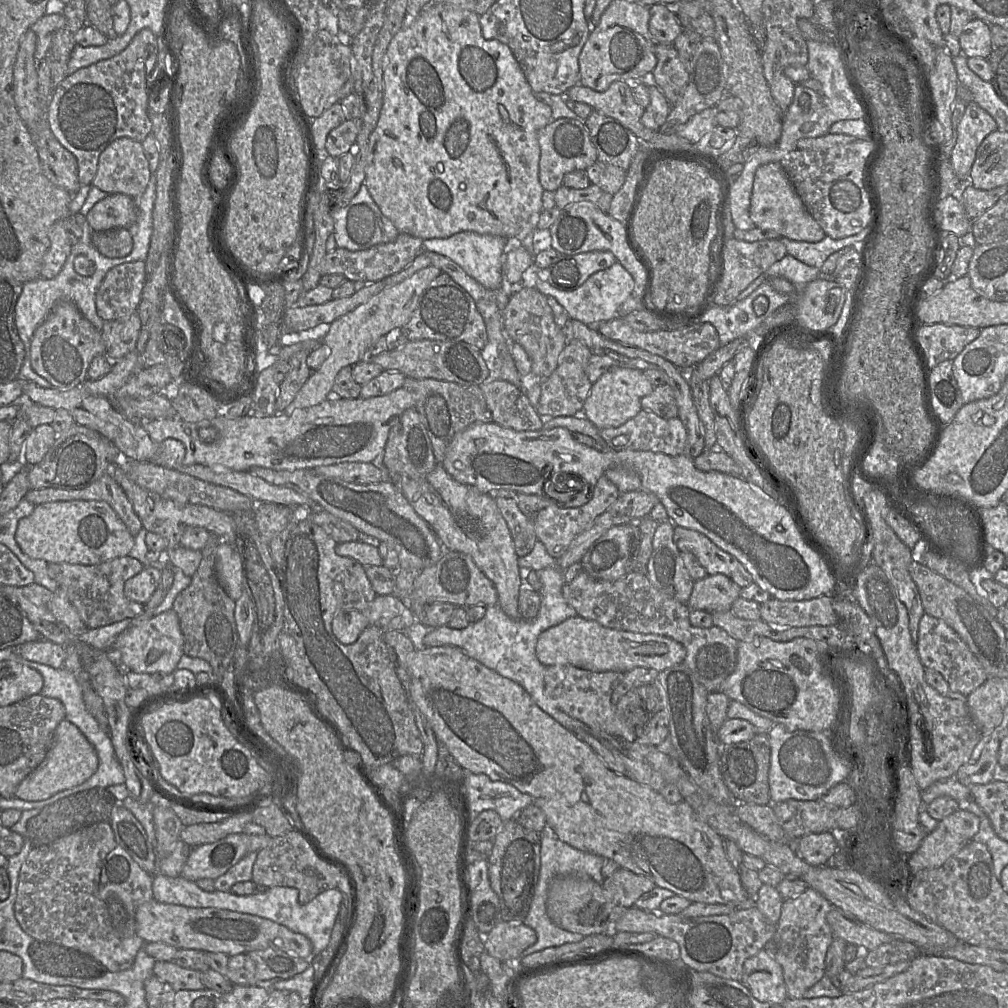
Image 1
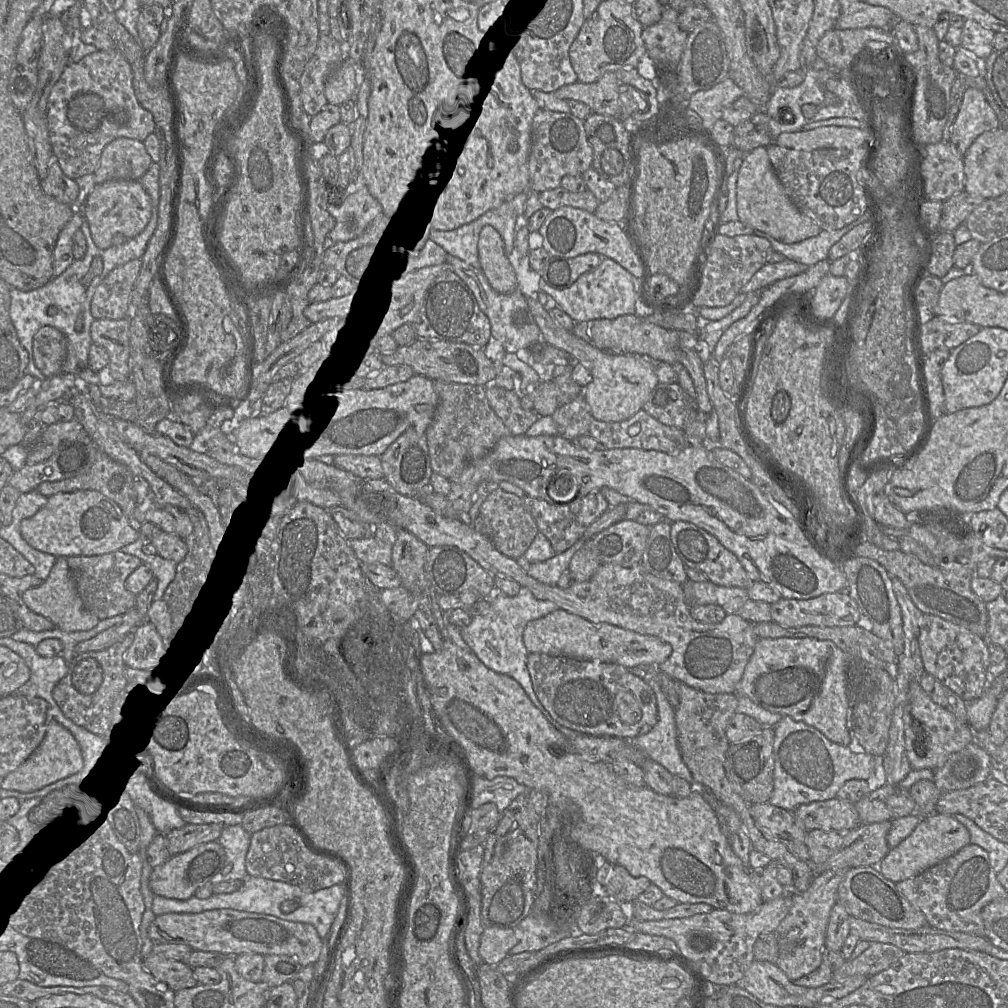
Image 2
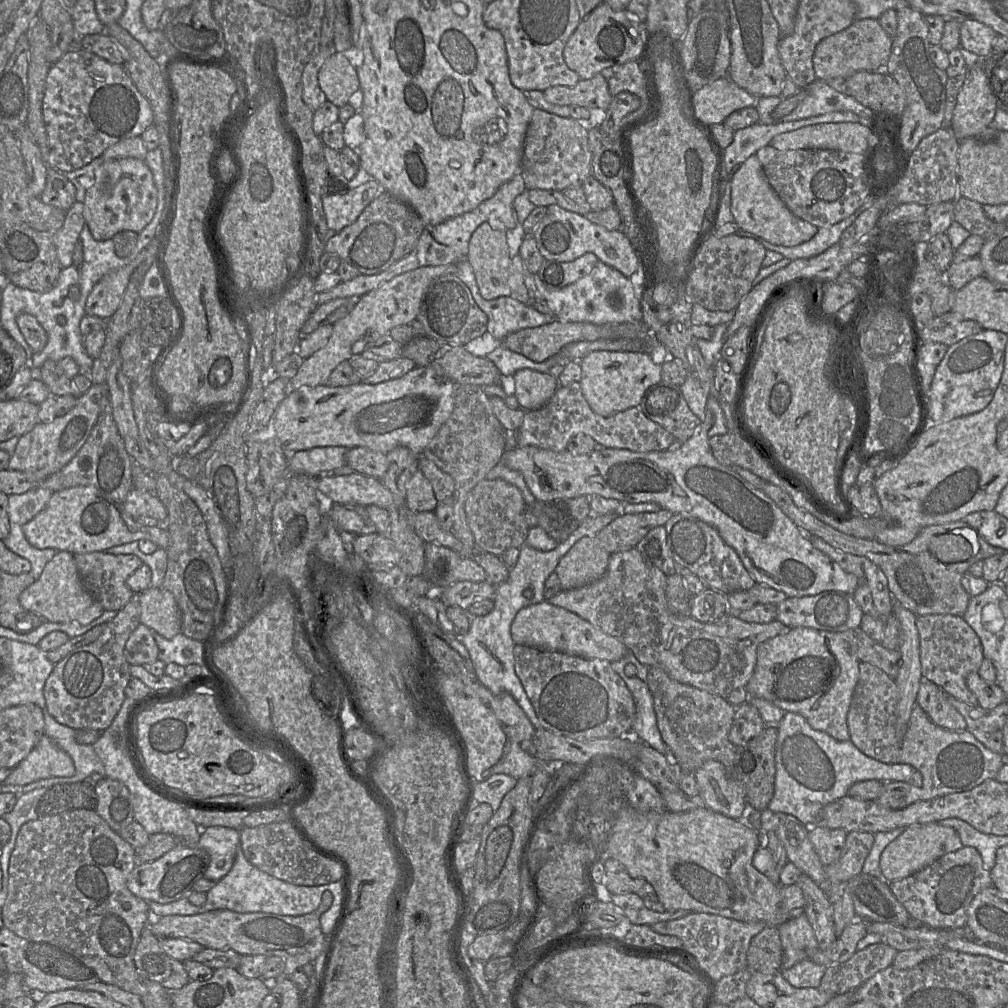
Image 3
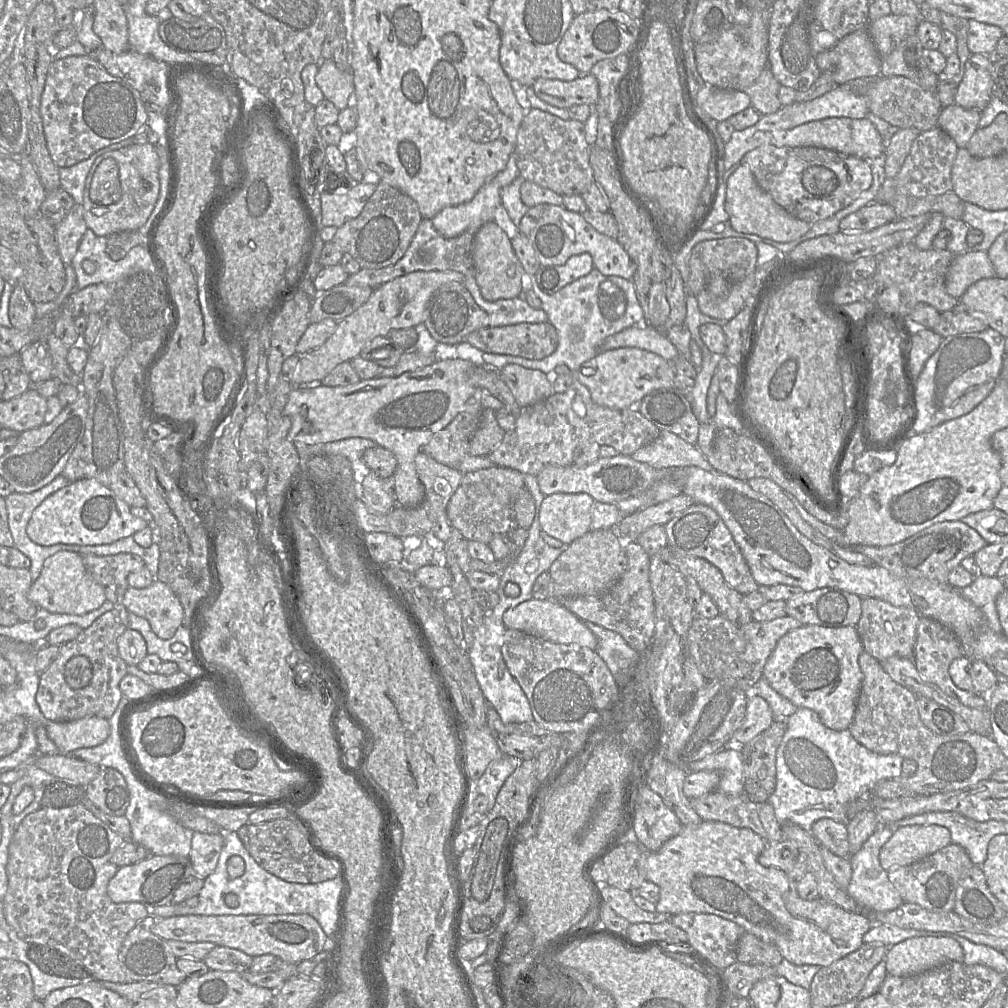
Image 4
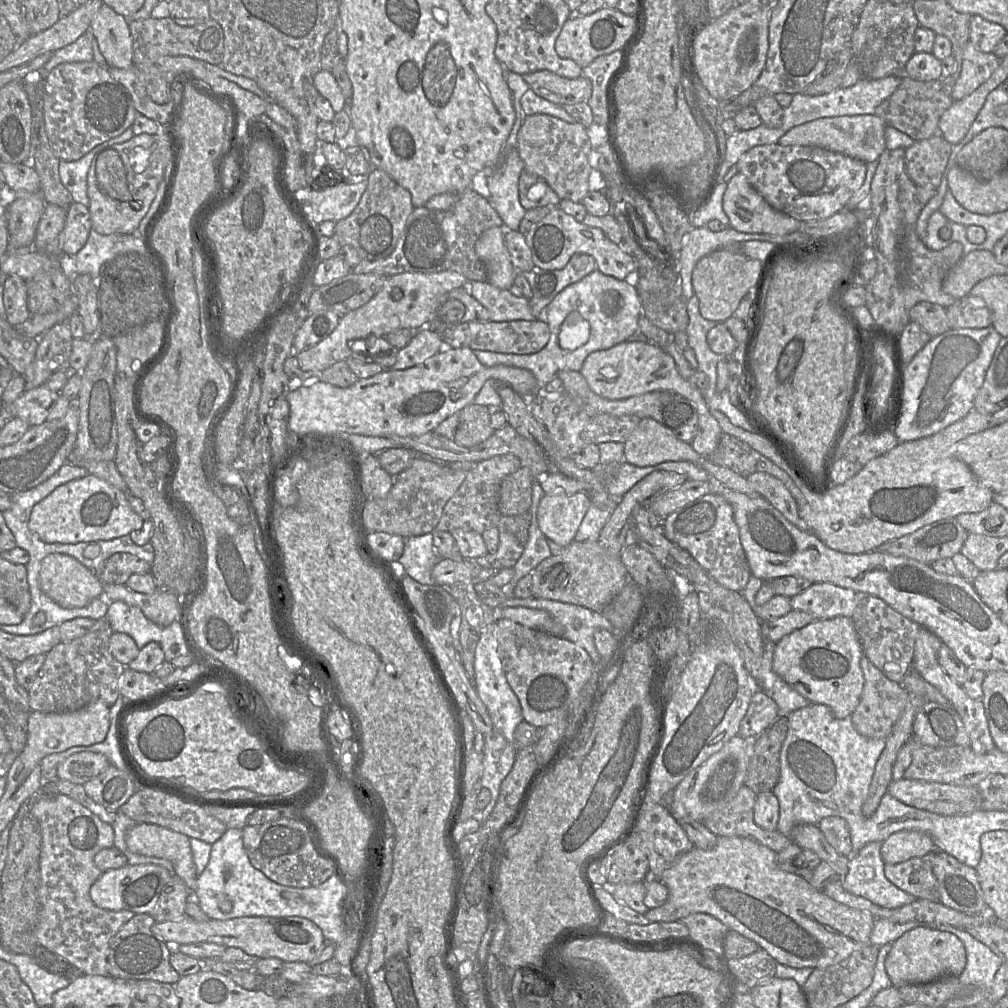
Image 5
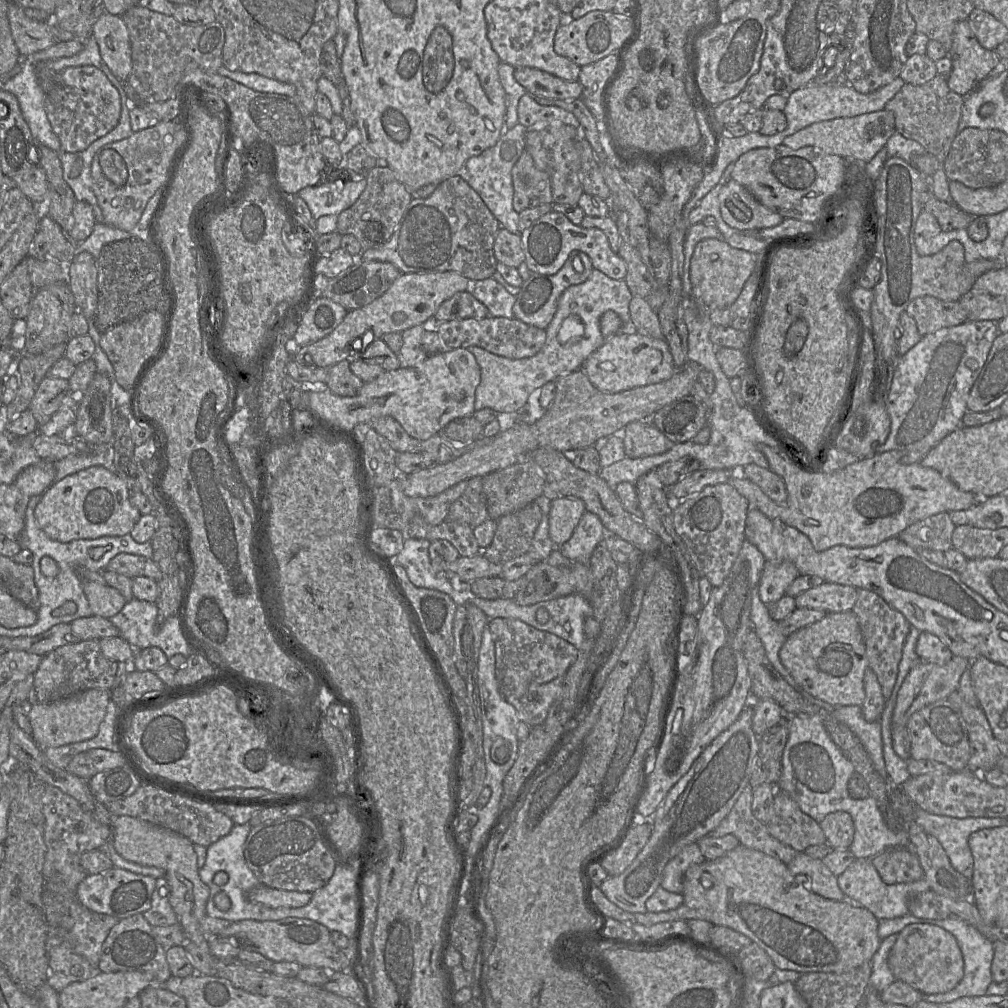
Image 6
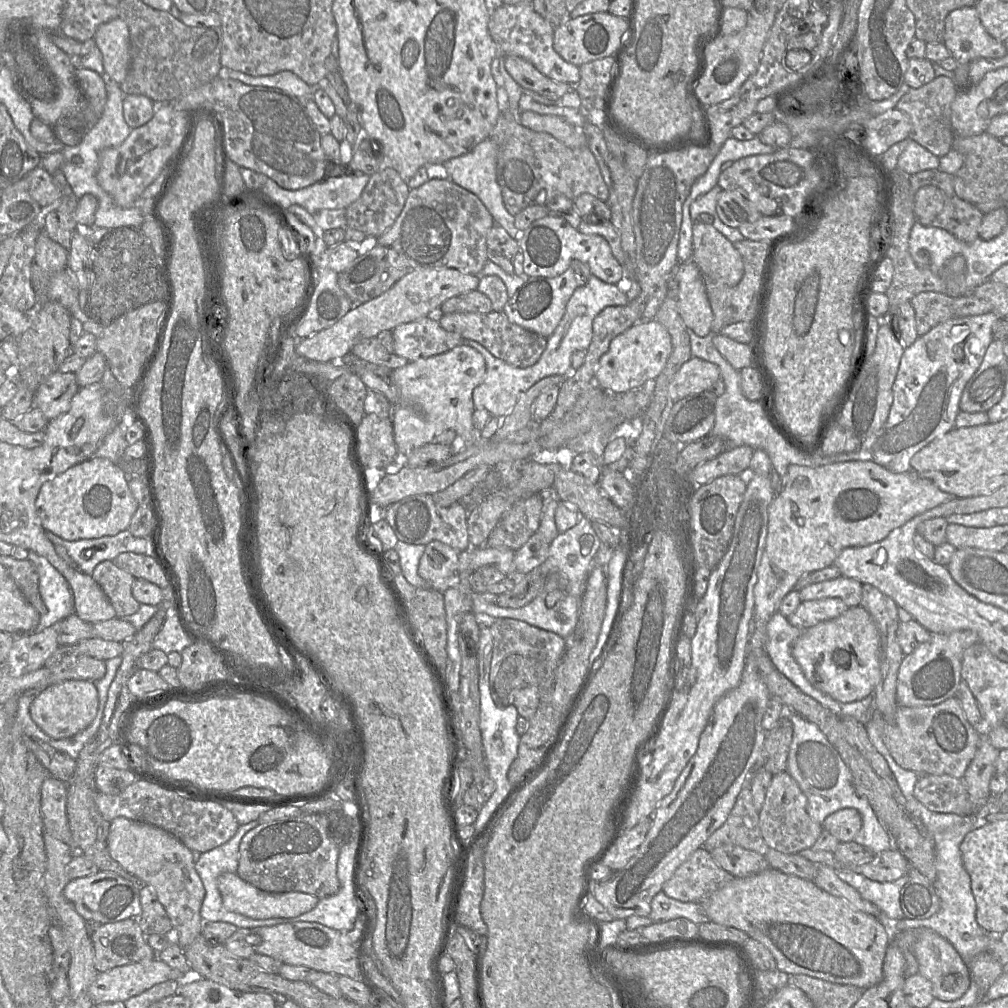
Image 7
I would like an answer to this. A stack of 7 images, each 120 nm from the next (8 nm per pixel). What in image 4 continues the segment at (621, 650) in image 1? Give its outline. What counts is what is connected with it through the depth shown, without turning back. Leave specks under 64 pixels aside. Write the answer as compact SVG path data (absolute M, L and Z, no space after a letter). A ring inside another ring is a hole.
M531 599L522 602L504 613L503 623L506 629L519 630L554 643L578 644L594 651L598 643L596 636L585 623L556 599Z

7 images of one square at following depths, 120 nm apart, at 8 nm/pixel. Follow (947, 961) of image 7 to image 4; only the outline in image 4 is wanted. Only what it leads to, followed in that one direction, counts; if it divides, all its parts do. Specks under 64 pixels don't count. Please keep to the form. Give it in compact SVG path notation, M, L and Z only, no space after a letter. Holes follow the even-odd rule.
M911 937L888 948L886 970L892 976L912 976L947 961L963 962L960 944L950 937Z

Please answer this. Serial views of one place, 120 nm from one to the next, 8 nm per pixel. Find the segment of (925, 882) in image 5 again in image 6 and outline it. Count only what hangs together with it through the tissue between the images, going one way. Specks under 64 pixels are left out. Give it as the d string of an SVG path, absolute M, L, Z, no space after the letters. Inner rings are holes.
M909 848L885 850L871 861L881 879L888 885L910 883L924 878L919 859Z

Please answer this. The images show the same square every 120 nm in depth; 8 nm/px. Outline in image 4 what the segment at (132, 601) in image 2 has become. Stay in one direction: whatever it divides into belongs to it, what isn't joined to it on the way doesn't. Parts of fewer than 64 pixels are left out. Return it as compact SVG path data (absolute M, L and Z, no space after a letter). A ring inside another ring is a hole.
M119 553L109 556L80 555L93 578L103 587L106 599L121 604L129 588L128 575L145 567L136 554Z

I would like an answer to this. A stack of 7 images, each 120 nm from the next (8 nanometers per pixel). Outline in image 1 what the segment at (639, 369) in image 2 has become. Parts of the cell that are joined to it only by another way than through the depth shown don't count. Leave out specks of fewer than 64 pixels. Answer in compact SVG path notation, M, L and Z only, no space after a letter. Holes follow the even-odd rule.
M617 365L593 383L584 402L581 415L598 429L618 427L635 417L641 408L641 399L652 393L654 386L644 375L643 370Z

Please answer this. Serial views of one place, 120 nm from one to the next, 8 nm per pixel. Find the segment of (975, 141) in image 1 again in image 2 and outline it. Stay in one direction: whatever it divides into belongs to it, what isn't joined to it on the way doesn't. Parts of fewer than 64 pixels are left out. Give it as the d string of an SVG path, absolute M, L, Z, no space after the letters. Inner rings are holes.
M968 87L952 127L950 142L964 156L978 136L998 127L999 119L985 94L977 88Z

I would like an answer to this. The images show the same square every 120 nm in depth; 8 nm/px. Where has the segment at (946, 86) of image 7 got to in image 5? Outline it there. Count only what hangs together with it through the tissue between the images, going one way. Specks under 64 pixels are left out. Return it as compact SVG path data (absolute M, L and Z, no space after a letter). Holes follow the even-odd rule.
M903 76L900 85L876 108L875 114L882 118L887 125L895 127L915 141L919 141L941 135L940 118L953 102L952 96L947 94L942 87L942 79L918 81Z

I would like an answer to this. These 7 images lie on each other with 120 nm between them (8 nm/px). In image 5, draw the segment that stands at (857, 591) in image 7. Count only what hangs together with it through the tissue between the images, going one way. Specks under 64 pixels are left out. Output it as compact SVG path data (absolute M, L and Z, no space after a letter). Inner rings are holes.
M813 583L791 598L793 610L805 611L816 619L852 617L858 605L858 592L831 583Z

